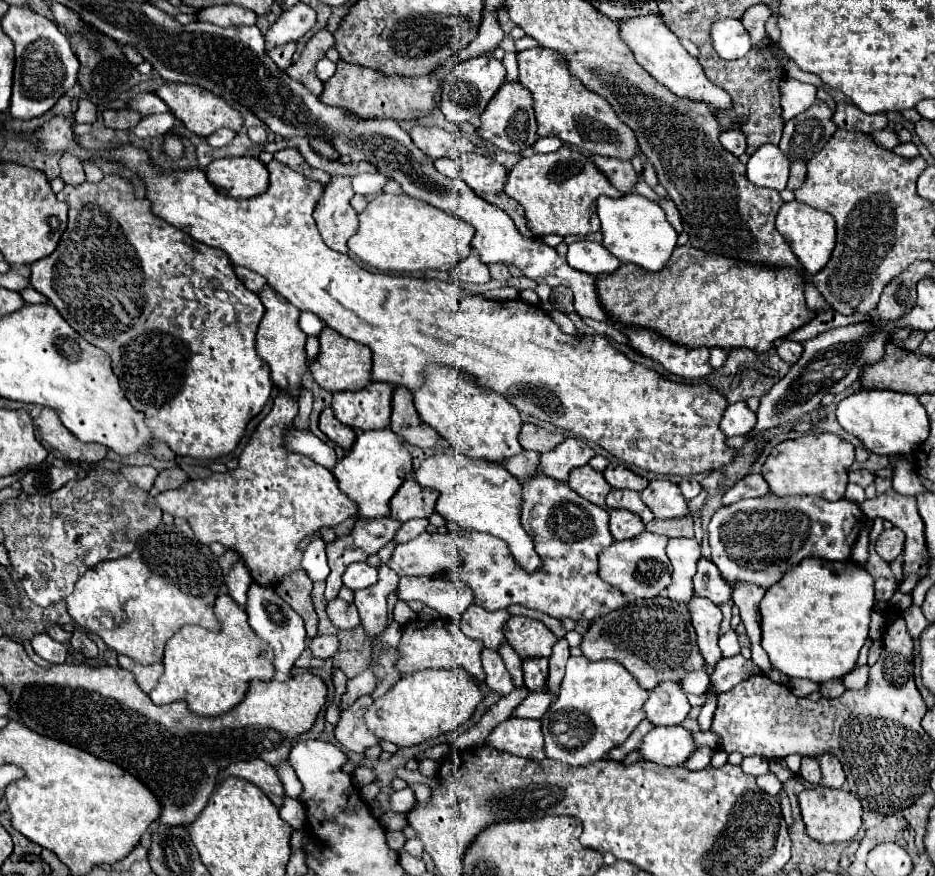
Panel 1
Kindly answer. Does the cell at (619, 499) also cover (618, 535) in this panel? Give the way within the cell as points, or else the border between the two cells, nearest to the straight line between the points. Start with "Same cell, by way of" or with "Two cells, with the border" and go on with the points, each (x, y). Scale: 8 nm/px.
Two cells, with the border (608, 510), (625, 509), (625, 511), (631, 511), (631, 513), (635, 513), (635, 515), (638, 515), (641, 518), (641, 521), (645, 524)

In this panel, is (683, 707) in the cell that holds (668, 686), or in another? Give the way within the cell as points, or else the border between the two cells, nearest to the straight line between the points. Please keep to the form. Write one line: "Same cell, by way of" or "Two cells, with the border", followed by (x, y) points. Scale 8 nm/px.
Same cell, by way of (676, 697)

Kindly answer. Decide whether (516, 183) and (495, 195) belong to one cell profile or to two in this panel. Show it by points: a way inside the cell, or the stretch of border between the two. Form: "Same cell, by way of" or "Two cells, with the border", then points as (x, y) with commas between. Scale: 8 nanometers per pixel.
Two cells, with the border (508, 170), (503, 191), (511, 199), (517, 201), (519, 205), (522, 205), (526, 219), (526, 226), (527, 229), (532, 233), (532, 237)

